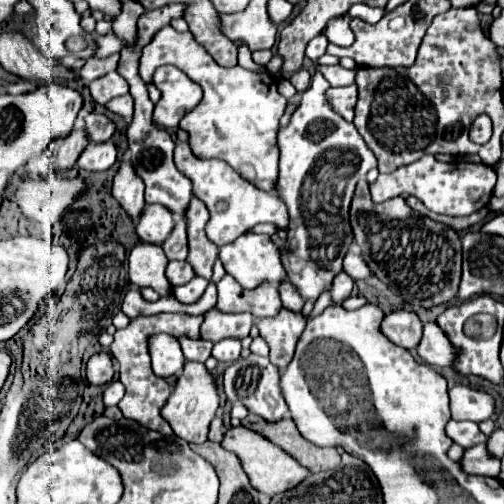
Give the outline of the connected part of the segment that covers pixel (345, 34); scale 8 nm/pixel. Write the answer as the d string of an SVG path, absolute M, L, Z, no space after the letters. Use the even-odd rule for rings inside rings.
M348 14L330 20L330 24L326 24L323 33L328 38L328 42L334 42L338 46L354 44L354 34L350 30L350 16Z

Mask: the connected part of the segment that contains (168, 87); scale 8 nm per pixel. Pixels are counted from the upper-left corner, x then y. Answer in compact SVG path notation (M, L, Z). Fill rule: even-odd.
M172 64L160 66L152 82L162 92L160 102L154 106L154 124L160 128L176 128L182 116L202 100L202 88Z

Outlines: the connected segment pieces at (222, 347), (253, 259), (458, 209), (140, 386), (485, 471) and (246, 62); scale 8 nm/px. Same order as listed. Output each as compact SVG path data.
M222 340L222 342L216 342L214 344L214 350L212 350L212 356L218 360L218 362L224 362L224 364L230 364L234 360L240 358L240 352L242 352L242 340Z
M248 232L220 248L220 260L230 276L244 288L256 288L264 280L280 284L286 278L278 246L270 236Z
M422 156L422 160L402 166L392 174L380 174L376 182L370 184L370 192L374 202L384 202L396 196L416 196L434 212L448 216L464 216L488 204L494 184L496 172L486 164L474 164L466 160L438 162L434 156Z
M184 312L176 314L154 314L154 316L138 316L132 318L130 324L122 330L114 332L114 342L110 344L112 356L118 360L118 372L120 372L120 382L126 386L126 396L120 400L120 410L126 418L136 420L144 424L150 430L158 430L162 434L172 434L170 424L162 418L160 410L170 396L170 386L164 378L154 376L150 368L150 354L148 354L148 336L156 332L168 332L172 336L190 336L190 338L200 338L200 324L202 316L190 316Z
M486 442L476 444L474 448L464 452L462 468L468 474L482 474L482 476L498 476L500 474L500 458L490 456Z
M238 46L238 64L240 64L242 68L254 70L254 72L268 72L266 66L258 66L258 64L252 60L252 52L250 52L246 46Z

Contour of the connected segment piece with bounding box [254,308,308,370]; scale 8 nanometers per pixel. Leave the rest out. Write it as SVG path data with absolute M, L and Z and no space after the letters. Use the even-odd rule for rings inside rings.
M282 308L278 316L254 320L254 324L260 330L260 336L270 346L270 362L280 370L284 370L290 364L298 336L304 332L306 322L308 316L304 316L302 312L292 312L288 308Z

